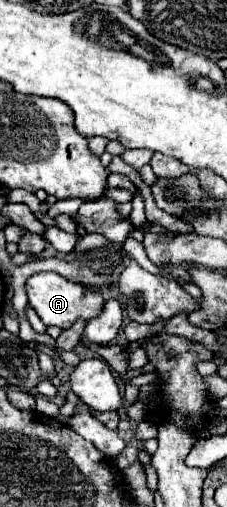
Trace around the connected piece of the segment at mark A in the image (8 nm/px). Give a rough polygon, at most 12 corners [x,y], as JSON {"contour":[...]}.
{"contour":[[52,271],[26,283],[44,325],[68,329],[106,303],[98,289]]}

